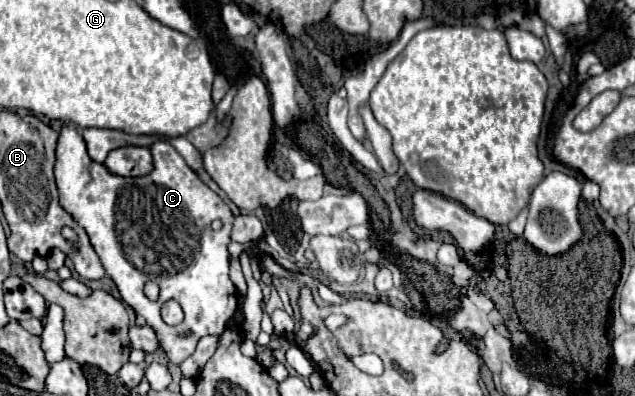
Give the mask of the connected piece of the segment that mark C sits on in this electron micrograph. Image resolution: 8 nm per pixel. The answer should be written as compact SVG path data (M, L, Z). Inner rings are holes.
M64 123L56 143L56 185L60 195L60 205L68 211L74 221L88 233L94 251L100 257L106 275L116 283L122 299L146 319L146 323L156 331L160 339L160 347L166 351L172 363L182 363L196 349L196 343L204 335L224 333L226 323L234 317L238 309L236 287L228 275L228 251L226 245L230 241L232 229L232 211L228 205L206 187L200 177L186 165L186 161L176 153L176 149L166 139L156 139L150 145L154 169L140 177L120 177L110 173L102 163L96 163L88 157L82 135L74 125ZM214 219L222 221L222 229L214 231L210 223ZM148 281L156 281L160 287L160 299L156 303L148 301L144 295L144 285ZM174 299L184 309L184 321L176 327L170 327L160 317L160 307L164 301Z

